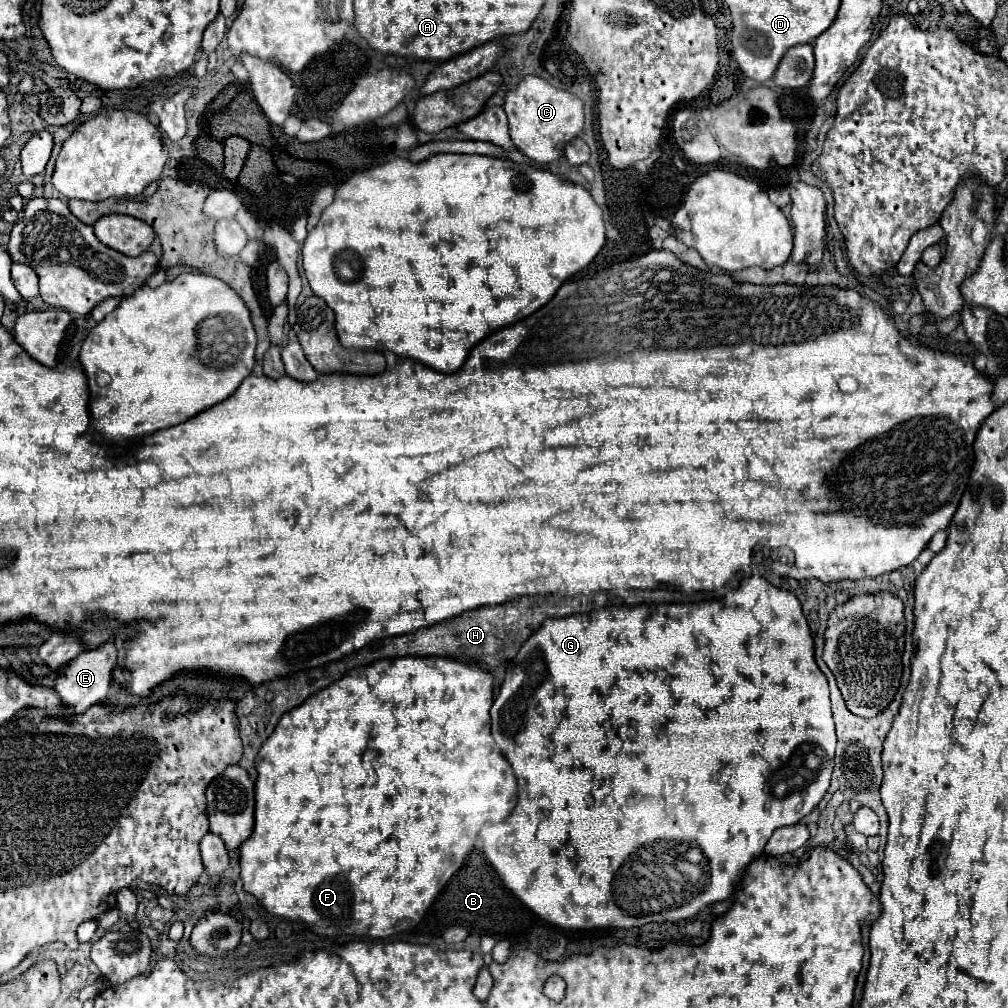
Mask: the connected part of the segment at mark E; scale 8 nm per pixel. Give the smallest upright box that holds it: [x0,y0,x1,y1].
[55,639,117,713]

